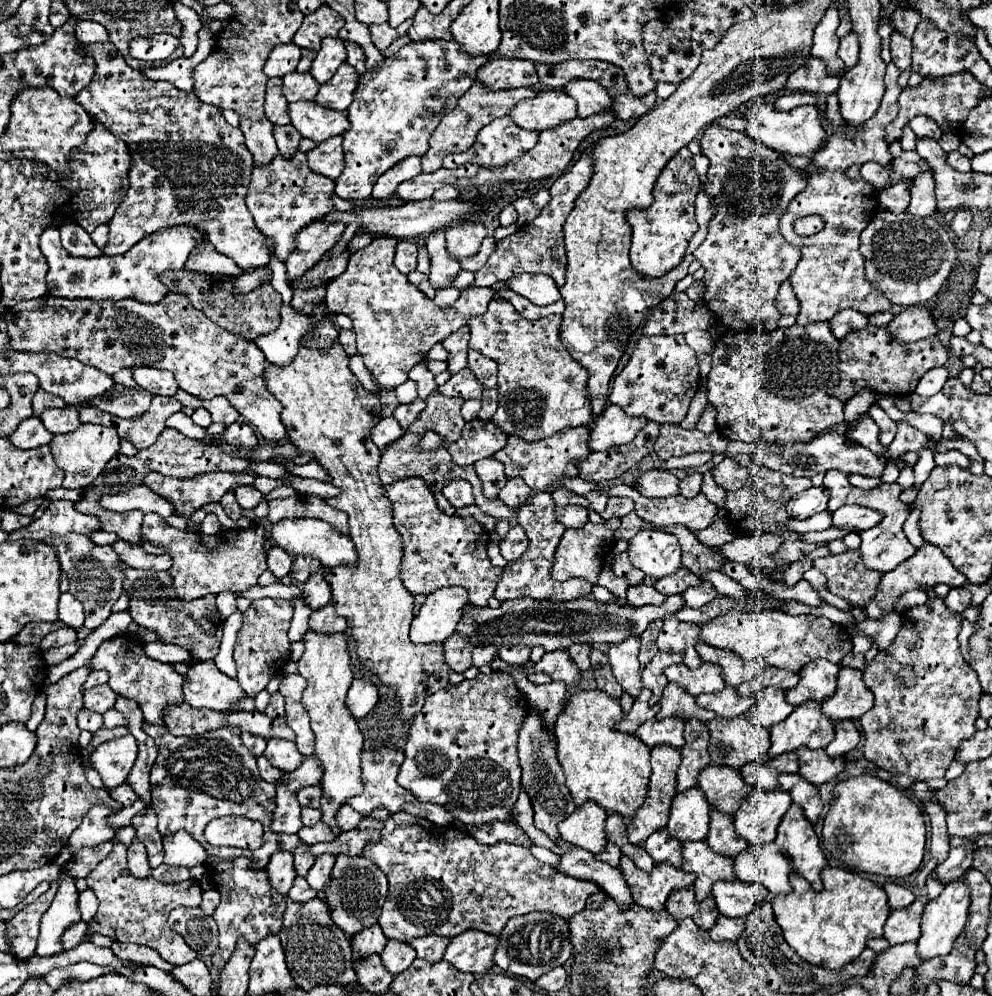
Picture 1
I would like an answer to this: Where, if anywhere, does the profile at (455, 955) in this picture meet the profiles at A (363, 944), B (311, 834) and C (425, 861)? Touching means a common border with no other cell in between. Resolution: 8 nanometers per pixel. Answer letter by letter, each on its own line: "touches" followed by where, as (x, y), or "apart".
A: apart
B: apart
C: touches (489, 934)

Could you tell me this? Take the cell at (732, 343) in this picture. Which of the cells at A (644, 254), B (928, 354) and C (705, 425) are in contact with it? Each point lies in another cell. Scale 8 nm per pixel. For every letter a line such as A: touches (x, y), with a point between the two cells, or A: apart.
A: apart
B: touches (838, 375)
C: touches (715, 415)

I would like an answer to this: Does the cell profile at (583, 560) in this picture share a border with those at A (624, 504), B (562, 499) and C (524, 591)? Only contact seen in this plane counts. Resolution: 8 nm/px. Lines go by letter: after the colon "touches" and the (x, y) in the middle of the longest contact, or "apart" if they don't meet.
A: touches (610, 518)
B: apart
C: touches (569, 578)

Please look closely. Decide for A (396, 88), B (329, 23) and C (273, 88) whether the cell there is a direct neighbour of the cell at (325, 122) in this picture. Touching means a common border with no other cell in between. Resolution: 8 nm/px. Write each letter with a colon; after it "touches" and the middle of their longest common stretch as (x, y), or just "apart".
A: touches (349, 121)
B: apart
C: touches (287, 114)

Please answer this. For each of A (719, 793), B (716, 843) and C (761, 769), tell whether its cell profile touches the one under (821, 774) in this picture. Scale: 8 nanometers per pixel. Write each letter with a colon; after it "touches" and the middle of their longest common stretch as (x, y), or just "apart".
A: apart
B: apart
C: touches (797, 762)

